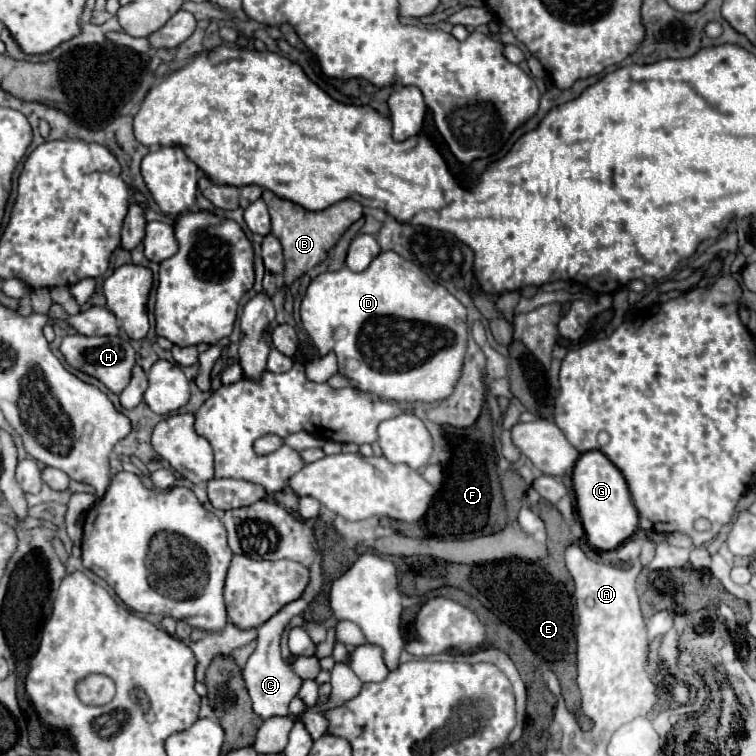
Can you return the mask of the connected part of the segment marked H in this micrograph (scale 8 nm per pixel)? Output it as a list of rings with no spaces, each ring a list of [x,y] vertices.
[[[69,334],[61,342],[61,352],[67,358],[67,362],[81,372],[95,376],[101,380],[111,392],[121,394],[123,388],[129,384],[131,368],[135,366],[135,350],[129,344],[129,340],[121,336],[83,336],[83,334]]]

